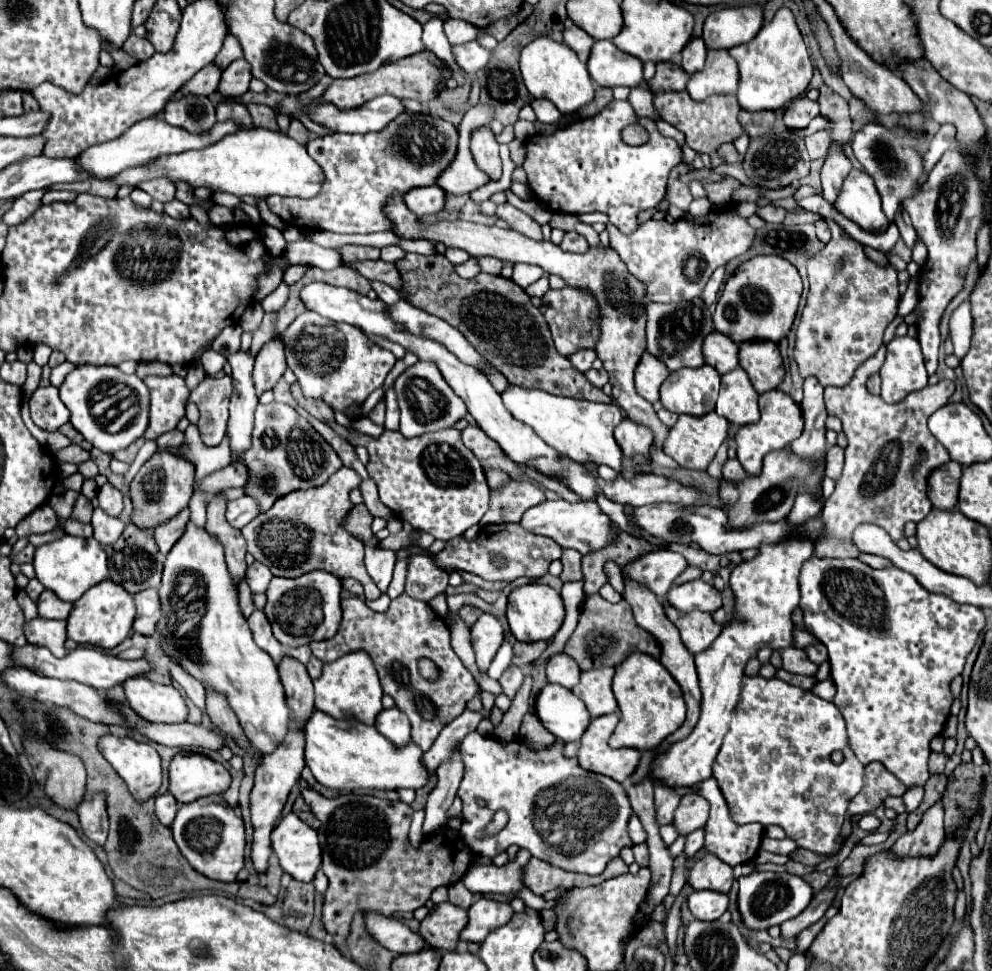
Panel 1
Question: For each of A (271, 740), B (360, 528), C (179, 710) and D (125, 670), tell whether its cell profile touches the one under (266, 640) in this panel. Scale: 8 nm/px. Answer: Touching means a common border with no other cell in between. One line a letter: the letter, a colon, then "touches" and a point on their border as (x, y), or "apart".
A: touches (258, 645)
B: apart
C: apart
D: apart

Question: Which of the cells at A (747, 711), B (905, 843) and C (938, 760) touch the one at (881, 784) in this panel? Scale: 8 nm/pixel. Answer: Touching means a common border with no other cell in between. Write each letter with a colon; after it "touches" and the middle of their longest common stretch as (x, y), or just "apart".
A: touches (858, 791)
B: apart
C: apart

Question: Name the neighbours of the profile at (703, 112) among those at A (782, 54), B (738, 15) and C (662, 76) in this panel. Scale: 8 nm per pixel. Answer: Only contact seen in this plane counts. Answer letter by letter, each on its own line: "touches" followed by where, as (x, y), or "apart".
A: touches (737, 102)
B: apart
C: touches (669, 90)

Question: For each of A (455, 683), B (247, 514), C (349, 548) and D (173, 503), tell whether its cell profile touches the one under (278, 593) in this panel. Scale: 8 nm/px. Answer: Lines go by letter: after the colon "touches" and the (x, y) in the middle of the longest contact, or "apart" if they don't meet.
A: touches (336, 631)
B: apart
C: touches (308, 572)
D: apart

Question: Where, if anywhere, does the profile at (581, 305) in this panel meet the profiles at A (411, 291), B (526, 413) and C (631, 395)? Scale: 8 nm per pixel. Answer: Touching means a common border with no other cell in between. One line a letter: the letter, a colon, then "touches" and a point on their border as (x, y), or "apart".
A: touches (551, 335)
B: apart
C: touches (596, 306)

